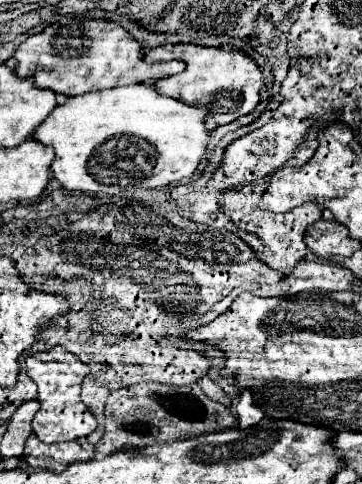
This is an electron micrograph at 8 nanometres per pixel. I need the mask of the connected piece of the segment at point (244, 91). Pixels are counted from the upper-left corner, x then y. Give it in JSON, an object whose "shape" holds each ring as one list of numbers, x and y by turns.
{"shape":[[165,44,145,52,147,62,161,62,161,60,181,60,187,62,181,74,161,78,155,82,155,90,163,96,177,98,191,106,207,108,209,114,205,116,207,130,215,130,217,126,229,124,243,114,249,114,259,104,259,90,263,86,263,74,255,66,255,62,245,56,243,52,225,48,205,48,195,44]]}

